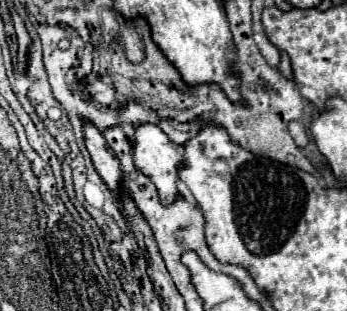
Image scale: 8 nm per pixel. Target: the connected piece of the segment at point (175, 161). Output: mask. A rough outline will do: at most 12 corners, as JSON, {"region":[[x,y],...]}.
{"region":[[155,124],[135,128],[135,166],[161,204],[179,198],[183,150]]}

